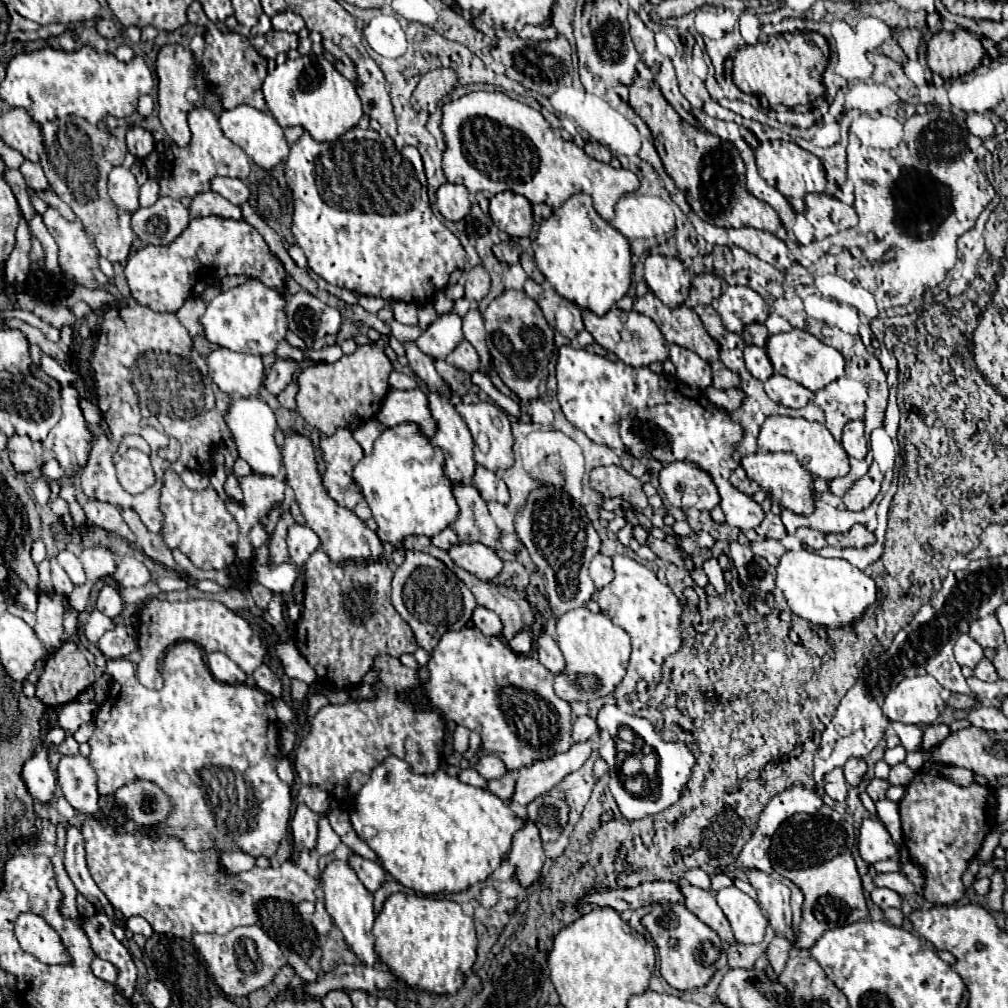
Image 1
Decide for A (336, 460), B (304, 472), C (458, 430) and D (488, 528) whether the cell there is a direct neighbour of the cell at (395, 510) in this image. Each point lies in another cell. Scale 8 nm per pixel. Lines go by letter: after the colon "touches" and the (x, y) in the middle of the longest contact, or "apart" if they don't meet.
A: touches (353, 476)
B: touches (377, 535)
C: touches (443, 460)
D: touches (456, 504)

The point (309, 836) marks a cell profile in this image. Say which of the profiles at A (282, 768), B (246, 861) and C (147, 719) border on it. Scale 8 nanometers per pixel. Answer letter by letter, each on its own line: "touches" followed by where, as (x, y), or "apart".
A: apart
B: apart
C: touches (289, 821)

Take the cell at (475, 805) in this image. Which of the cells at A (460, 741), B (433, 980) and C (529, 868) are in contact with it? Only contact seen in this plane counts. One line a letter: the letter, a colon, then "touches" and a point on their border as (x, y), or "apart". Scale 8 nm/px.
A: apart
B: touches (422, 893)
C: touches (512, 836)

